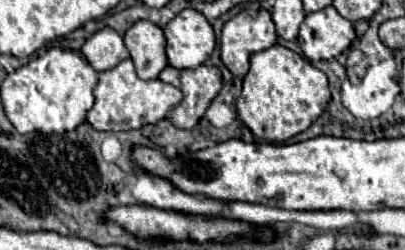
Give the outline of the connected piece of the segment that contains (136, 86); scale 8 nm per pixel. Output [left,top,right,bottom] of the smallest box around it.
[87,59,183,133]

